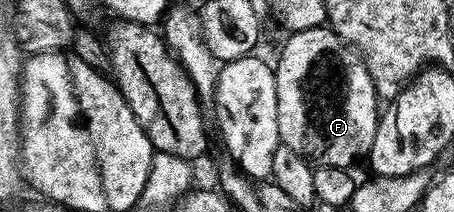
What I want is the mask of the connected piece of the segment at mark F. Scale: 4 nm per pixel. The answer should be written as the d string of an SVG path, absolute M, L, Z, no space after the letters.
M327 27L298 31L297 33L291 34L287 39L289 41L280 49L280 58L274 61L276 90L278 91L278 131L280 132L280 140L286 147L290 147L290 151L298 151L298 155L302 155L313 166L325 165L326 167L342 167L343 169L348 169L352 167L352 164L359 157L361 160L370 151L370 147L374 143L374 135L376 134L376 128L380 122L380 114L382 112L381 102L376 96L376 88L366 71L364 61L333 29Z

